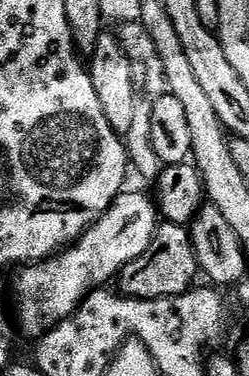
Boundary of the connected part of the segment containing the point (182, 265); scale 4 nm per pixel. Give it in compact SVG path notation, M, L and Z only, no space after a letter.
M163 221L152 236L152 244L148 244L148 248L144 248L144 252L122 270L120 290L128 298L171 298L191 289L195 285L194 277L199 274L189 229Z

